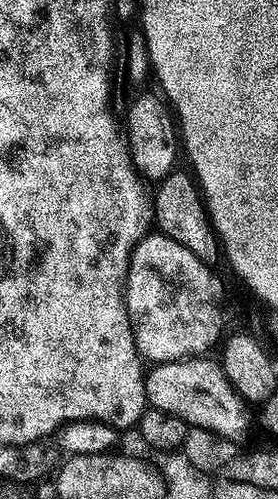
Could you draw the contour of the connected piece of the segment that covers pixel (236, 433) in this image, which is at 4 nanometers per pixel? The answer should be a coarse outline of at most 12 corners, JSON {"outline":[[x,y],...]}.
{"outline":[[202,355],[154,364],[152,408],[230,443],[250,406]]}

